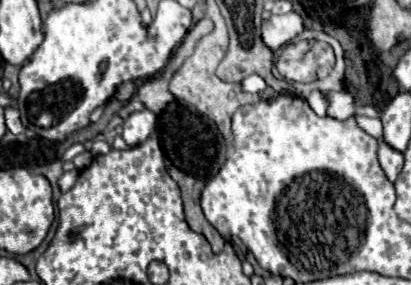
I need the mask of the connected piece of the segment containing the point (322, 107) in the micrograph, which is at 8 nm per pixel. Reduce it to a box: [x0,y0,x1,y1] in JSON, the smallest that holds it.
[308,93,330,115]

